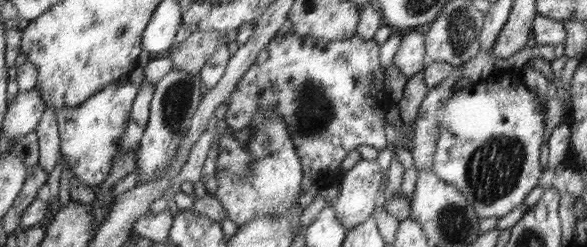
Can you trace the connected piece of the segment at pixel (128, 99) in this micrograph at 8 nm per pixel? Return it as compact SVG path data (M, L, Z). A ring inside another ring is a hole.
M130 81L121 84L109 84L107 88L103 88L97 95L85 101L85 103L76 108L61 108L55 111L55 120L57 120L57 129L60 133L60 153L69 163L72 174L78 179L90 186L102 184L113 165L113 158L120 151L120 141L123 140L125 131L128 129L129 119L132 115L132 105L136 101L137 92L140 86Z

